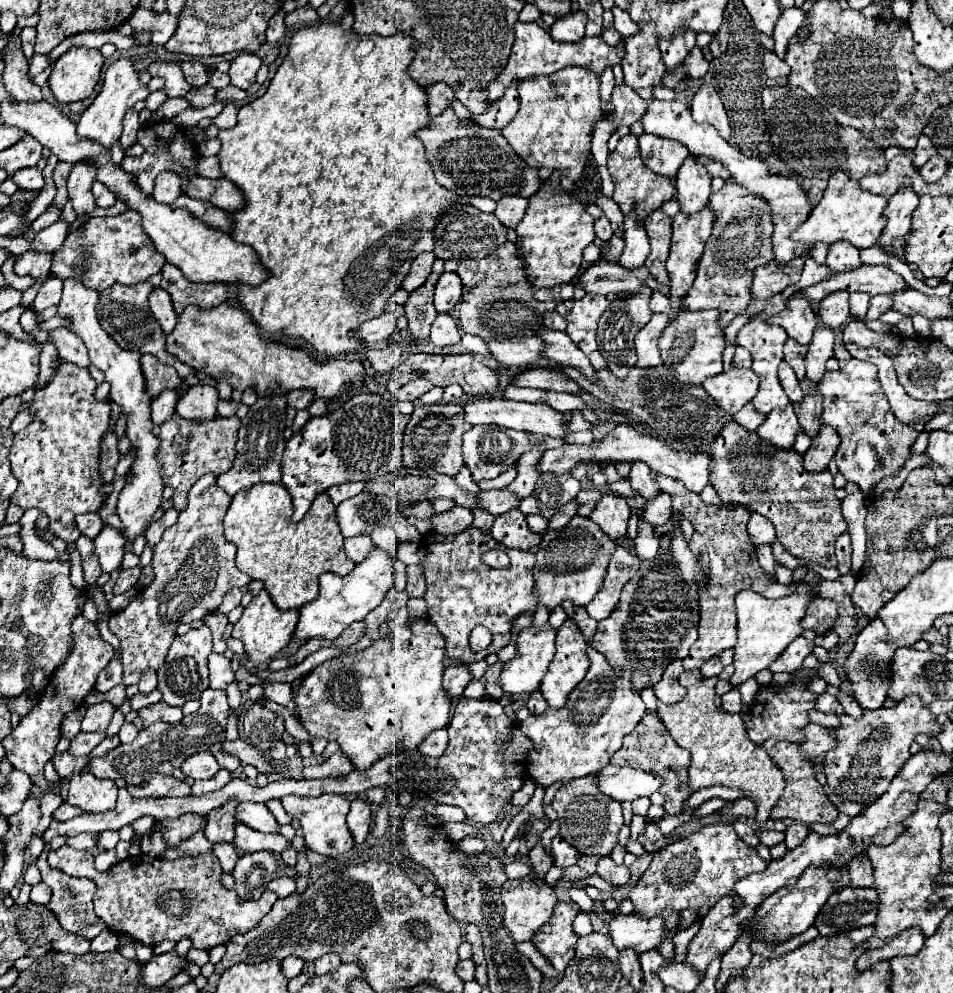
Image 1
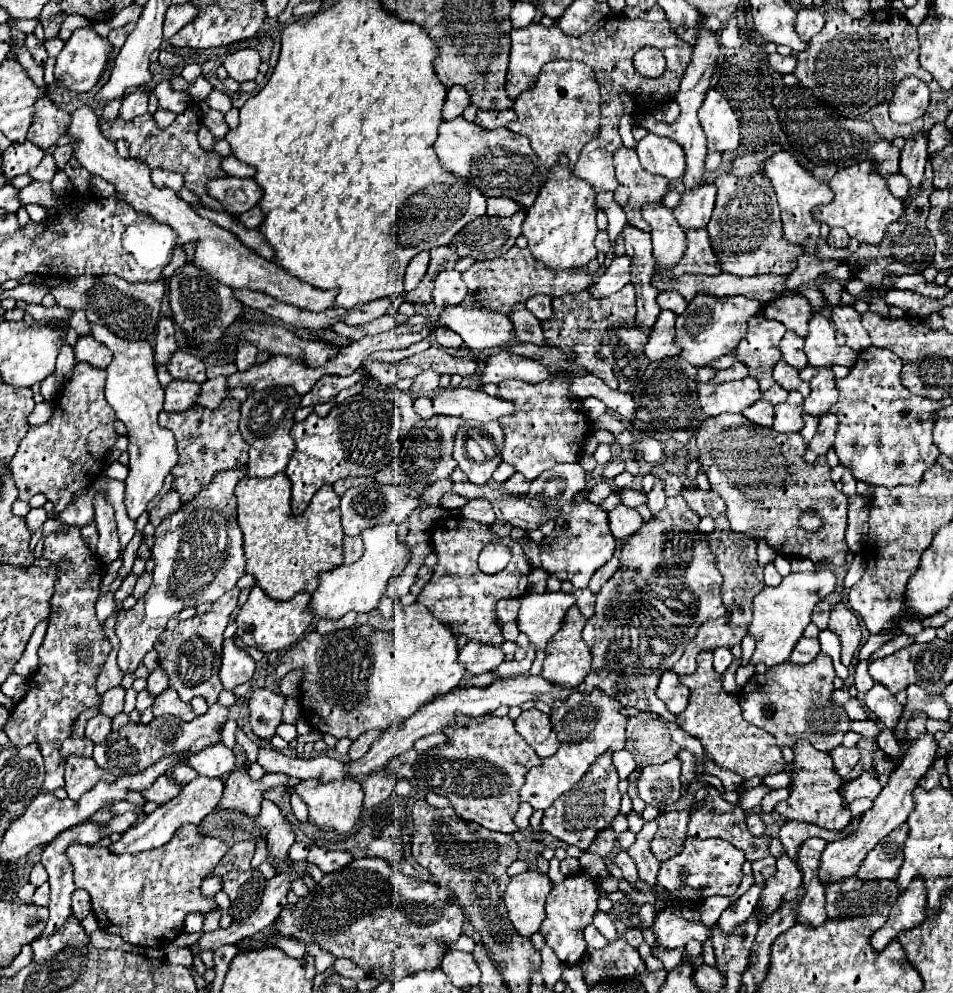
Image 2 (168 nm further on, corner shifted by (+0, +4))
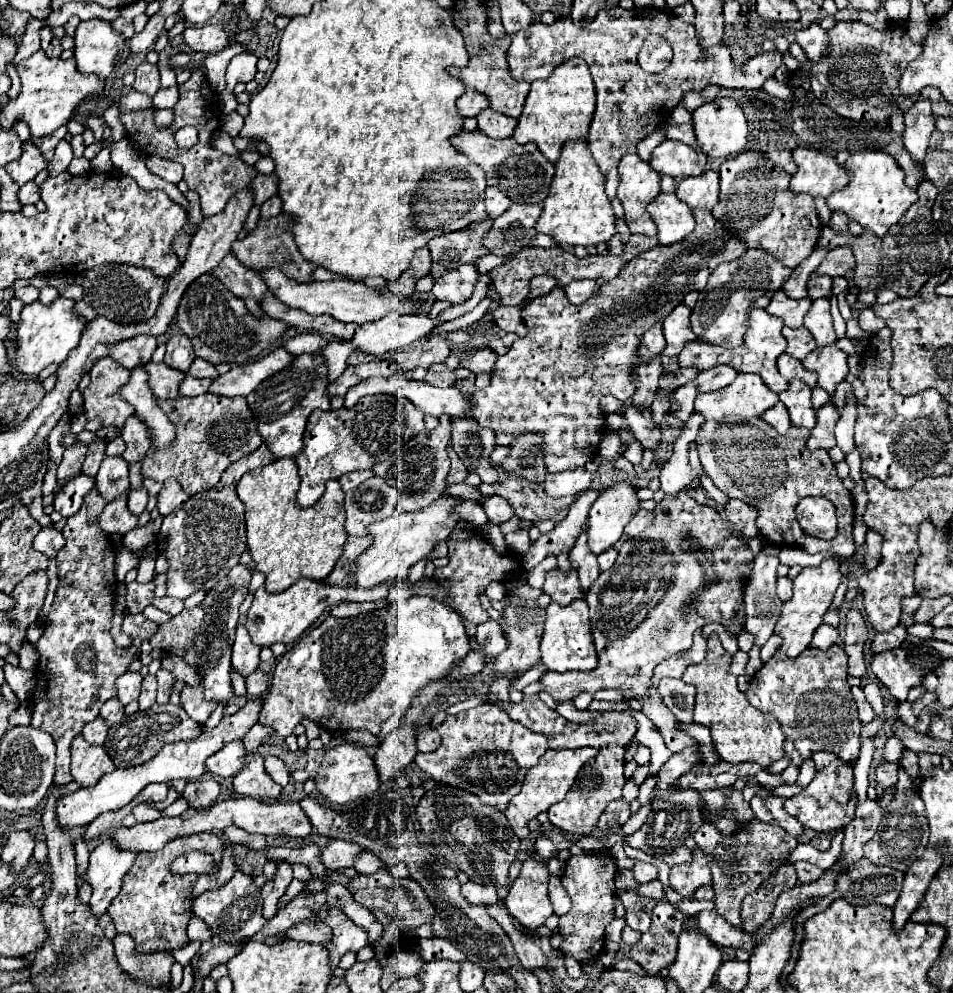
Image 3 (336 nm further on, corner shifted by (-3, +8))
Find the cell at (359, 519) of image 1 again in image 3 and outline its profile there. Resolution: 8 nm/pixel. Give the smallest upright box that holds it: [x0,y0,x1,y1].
[345,477,399,535]

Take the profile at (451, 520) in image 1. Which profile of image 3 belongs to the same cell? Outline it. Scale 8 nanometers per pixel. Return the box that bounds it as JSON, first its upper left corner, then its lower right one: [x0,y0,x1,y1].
[483,495,515,525]

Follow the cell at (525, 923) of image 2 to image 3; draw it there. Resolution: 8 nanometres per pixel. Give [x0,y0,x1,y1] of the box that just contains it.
[505,857,553,929]

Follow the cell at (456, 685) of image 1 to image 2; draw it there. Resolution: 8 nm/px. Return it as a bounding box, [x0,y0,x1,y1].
[458,641,504,675]

